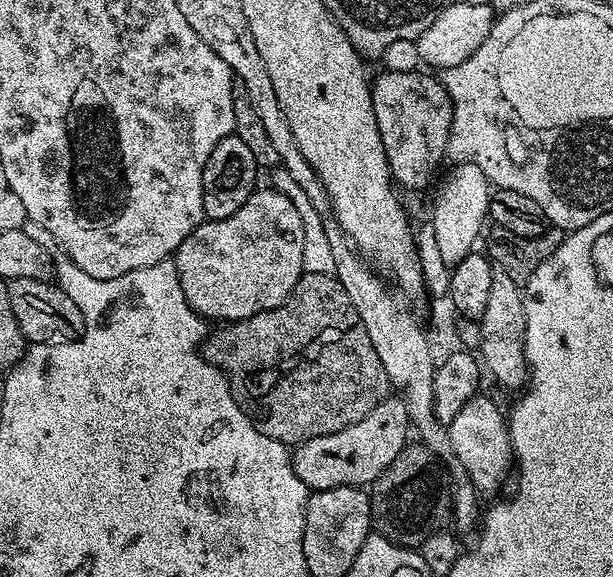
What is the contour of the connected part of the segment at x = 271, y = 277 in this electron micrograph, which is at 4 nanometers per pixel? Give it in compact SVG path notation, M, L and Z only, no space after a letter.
M262 188L253 191L248 201L234 210L234 214L230 214L228 218L205 219L176 247L176 279L180 281L180 289L184 291L184 301L192 307L193 312L200 313L201 317L209 321L245 320L259 312L278 307L296 289L296 283L305 271L305 221L285 193L283 196L272 188Z

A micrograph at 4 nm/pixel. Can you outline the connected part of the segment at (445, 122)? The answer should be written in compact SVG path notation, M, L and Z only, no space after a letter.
M384 72L373 79L372 109L378 122L378 130L382 138L382 146L386 150L388 169L392 171L392 179L404 188L424 188L428 179L436 172L440 159L445 159L448 147L448 133L452 130L452 102L444 85L432 76L423 76L420 72Z

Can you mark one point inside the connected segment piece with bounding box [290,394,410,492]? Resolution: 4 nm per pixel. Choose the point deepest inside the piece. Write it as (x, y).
(355, 457)

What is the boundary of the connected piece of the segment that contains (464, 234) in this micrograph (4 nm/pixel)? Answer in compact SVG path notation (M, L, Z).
M457 163L454 167L436 194L430 217L442 260L448 266L460 264L465 257L471 255L472 246L479 234L481 237L484 218L486 220L489 215L492 193L492 186L478 166L473 163Z

